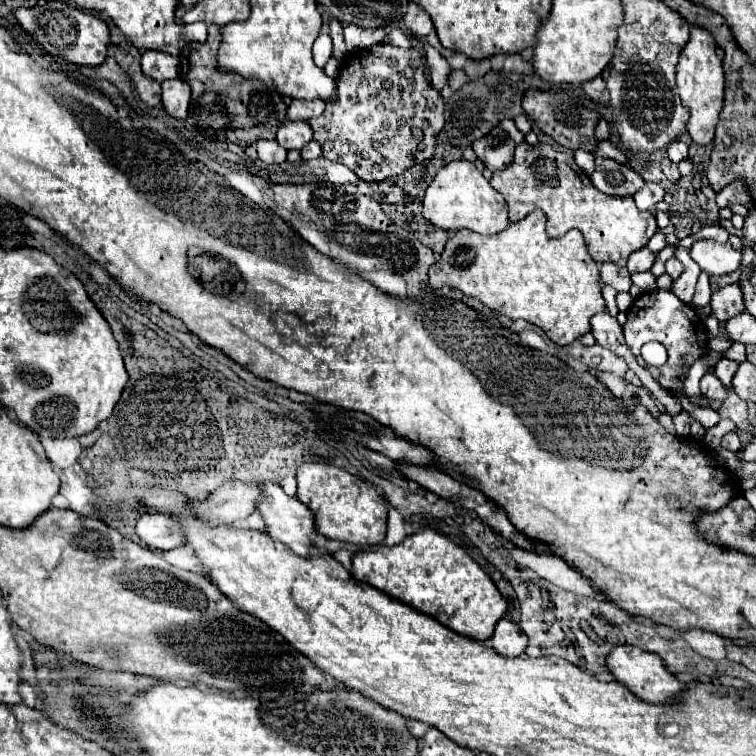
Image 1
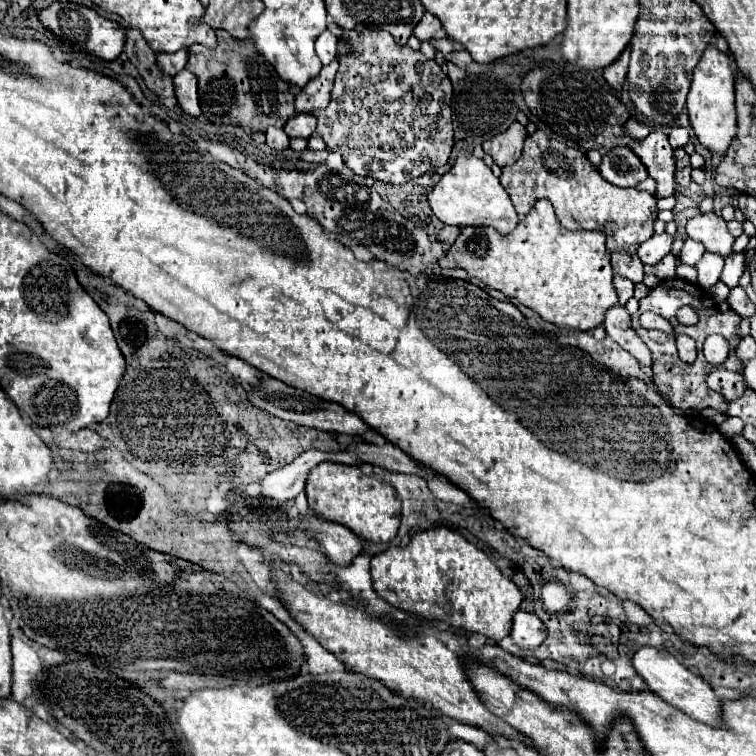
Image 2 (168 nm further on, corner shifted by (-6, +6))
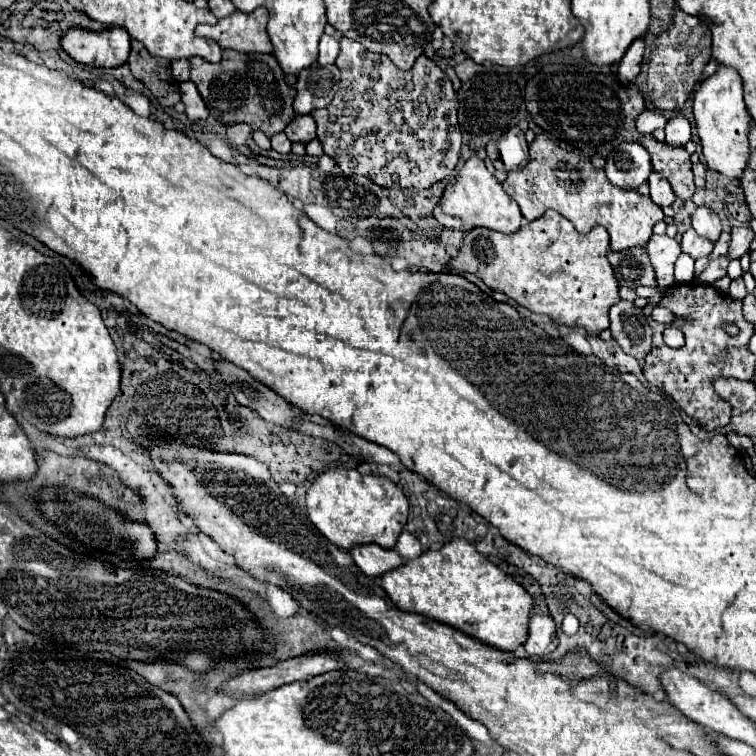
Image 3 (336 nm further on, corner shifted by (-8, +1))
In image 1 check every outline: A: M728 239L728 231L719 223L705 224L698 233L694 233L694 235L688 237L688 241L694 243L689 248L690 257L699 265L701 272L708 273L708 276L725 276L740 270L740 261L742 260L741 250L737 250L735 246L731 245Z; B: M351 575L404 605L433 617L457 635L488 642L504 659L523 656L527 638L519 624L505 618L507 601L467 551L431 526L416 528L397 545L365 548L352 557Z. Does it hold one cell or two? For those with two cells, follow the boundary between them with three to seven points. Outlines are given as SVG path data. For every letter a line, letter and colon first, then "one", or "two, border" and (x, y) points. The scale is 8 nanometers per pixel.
A: two, border (693, 242), (699, 239), (727, 242)
B: two, border (504, 617), (494, 625), (488, 641)

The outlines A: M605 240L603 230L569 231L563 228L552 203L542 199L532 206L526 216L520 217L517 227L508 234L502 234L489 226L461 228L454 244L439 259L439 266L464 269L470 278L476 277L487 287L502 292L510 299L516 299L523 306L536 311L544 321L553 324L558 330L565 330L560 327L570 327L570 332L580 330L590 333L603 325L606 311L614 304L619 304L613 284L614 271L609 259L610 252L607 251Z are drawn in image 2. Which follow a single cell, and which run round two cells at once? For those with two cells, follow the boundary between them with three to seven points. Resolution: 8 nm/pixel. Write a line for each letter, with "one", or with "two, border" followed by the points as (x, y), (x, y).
A: one

